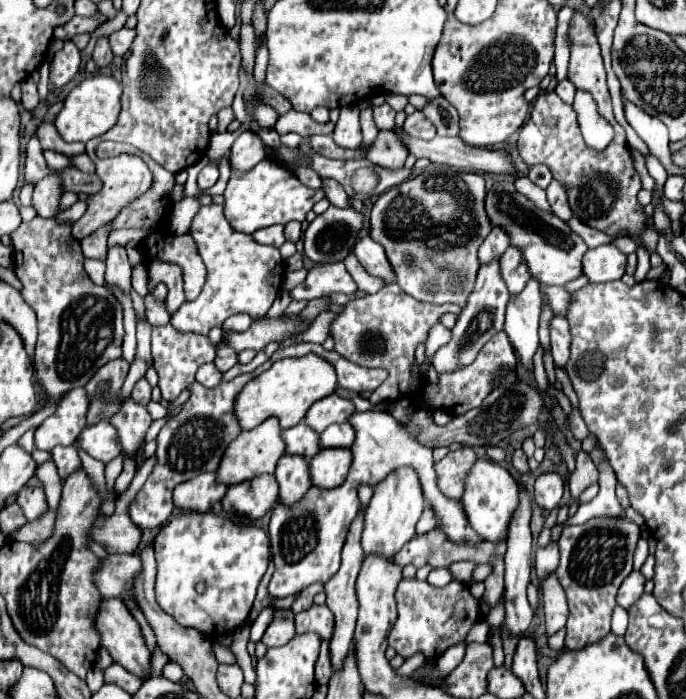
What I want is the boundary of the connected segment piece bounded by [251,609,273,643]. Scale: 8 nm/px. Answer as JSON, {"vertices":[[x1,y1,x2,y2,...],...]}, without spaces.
{"vertices":[[263,609,263,611,259,613,259,617,257,617,251,625,251,641,257,643,257,641,263,637,265,627,267,627,267,623,269,623,271,617,273,617,273,613,267,613,267,609]]}

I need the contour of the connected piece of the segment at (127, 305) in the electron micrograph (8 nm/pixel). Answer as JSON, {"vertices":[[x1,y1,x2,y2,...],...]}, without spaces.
{"vertices":[[115,287,111,289,111,293,123,303,123,313,125,313,125,343,123,343,123,357,133,363,135,361,135,353,137,353,137,341,135,341,135,309,131,303,131,297,115,291]]}

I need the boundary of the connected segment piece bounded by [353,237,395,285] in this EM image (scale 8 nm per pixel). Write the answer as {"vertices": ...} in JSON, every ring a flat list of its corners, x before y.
{"vertices":[[363,237,357,245,355,245,355,251,353,251,359,259,359,263,365,267,365,271,373,277,379,277,383,279,387,285,389,283,395,283,395,271,385,255,385,249,375,243,371,237]]}

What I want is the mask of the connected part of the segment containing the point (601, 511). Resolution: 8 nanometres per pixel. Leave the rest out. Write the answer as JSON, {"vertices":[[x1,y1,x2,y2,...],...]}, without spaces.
{"vertices":[[593,447,591,449,591,459,595,463,595,467,599,469,599,493,593,501,589,503,581,503,577,513,569,519,571,525,581,525,593,517,617,517,623,515,623,509,615,497,615,471,609,465,609,459,605,455,605,451,601,447]]}

